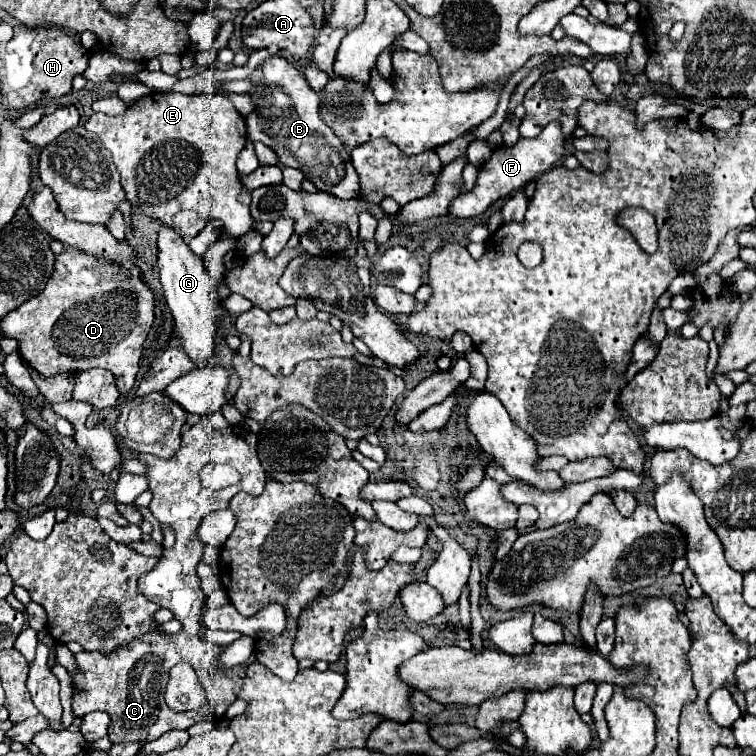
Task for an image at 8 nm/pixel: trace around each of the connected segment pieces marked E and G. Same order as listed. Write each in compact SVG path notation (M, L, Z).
M149 93L127 107L123 115L109 117L105 113L93 113L87 123L87 131L93 131L103 145L109 149L113 163L121 175L121 187L133 207L149 217L169 223L171 217L181 209L199 213L205 221L219 219L223 229L233 235L245 235L253 219L249 207L237 201L241 193L241 181L235 167L239 151L245 147L245 119L233 107L225 95L183 95L183 93Z
M161 227L159 231L159 271L161 271L161 285L165 291L165 301L171 309L175 321L177 339L185 351L185 355L195 363L195 367L213 365L213 335L215 335L215 317L219 309L217 291L211 285L209 271L201 257L197 257L185 239L173 227Z

